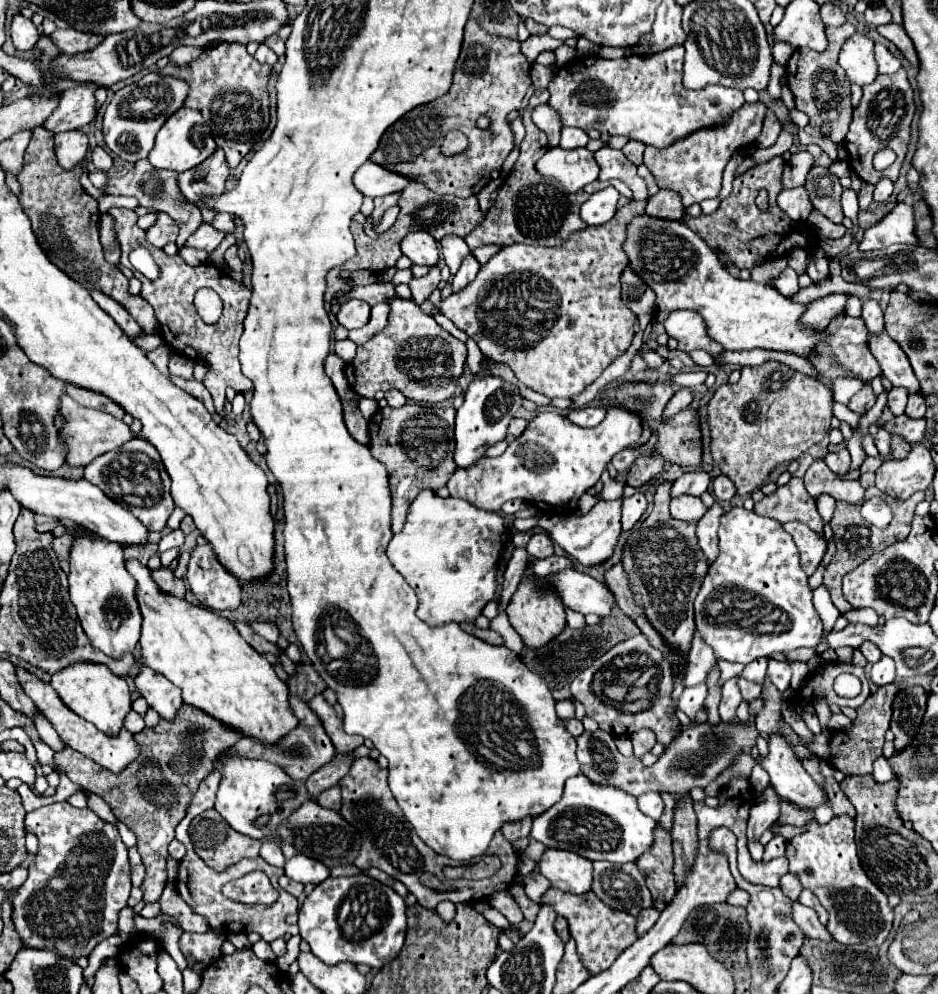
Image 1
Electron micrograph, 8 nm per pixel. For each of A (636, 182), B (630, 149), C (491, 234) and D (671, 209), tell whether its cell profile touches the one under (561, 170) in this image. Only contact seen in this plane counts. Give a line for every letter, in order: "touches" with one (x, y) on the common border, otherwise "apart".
A: touches (597, 164)
B: apart
C: touches (556, 179)
D: apart

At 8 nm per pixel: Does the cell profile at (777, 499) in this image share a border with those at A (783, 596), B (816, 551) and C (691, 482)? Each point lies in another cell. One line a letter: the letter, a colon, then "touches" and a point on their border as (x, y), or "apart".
A: touches (767, 516)
B: touches (804, 523)
C: apart

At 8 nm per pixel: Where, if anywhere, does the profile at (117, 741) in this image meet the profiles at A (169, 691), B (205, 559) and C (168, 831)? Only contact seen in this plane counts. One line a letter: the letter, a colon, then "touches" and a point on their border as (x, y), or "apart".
A: apart
B: apart
C: touches (102, 765)

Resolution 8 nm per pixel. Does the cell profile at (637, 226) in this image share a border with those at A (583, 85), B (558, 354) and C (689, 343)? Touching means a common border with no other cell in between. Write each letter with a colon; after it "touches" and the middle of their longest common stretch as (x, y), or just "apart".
A: apart
B: touches (625, 236)
C: touches (703, 322)

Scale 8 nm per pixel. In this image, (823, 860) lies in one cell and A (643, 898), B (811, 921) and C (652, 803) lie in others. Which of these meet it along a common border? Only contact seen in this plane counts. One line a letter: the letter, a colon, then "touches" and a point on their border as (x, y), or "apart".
A: apart
B: touches (828, 931)
C: apart

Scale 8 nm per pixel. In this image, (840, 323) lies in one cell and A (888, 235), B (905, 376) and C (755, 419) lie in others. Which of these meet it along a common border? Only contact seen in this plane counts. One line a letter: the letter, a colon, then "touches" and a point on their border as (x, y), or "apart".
A: apart
B: touches (873, 355)
C: touches (824, 385)

